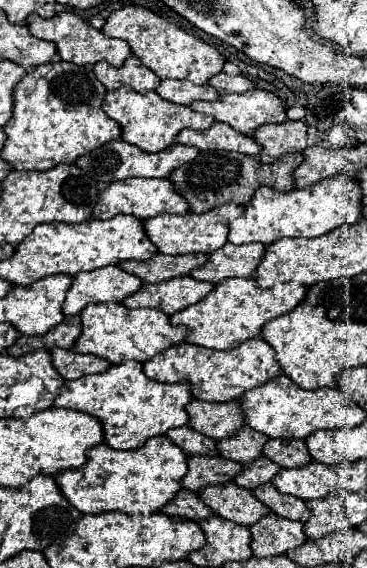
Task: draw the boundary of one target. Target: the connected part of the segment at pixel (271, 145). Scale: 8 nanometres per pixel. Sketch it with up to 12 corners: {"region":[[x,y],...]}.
{"region":[[304,121],[262,125],[252,135],[260,161],[276,163],[286,153],[312,145],[336,147]]}

